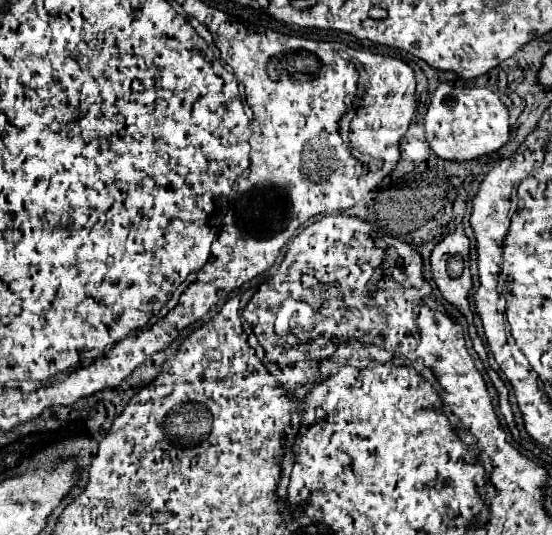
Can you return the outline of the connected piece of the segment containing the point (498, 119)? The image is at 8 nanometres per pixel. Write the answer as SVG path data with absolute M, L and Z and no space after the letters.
M438 84L426 112L426 140L444 160L472 160L500 150L510 140L510 112L490 88L460 88Z

